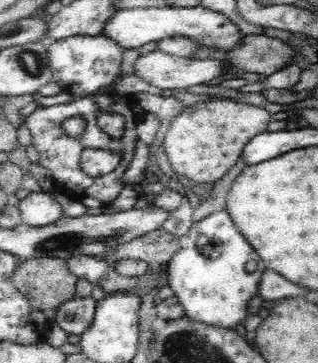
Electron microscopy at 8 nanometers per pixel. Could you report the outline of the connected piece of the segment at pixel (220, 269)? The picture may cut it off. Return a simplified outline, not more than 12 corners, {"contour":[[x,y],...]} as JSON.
{"contour":[[223,209],[168,264],[183,316],[235,330],[263,260]]}

